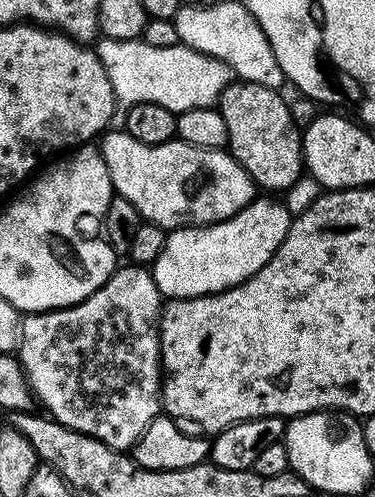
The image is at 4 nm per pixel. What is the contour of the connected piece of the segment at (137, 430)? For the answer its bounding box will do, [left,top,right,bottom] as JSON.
[17,263,161,450]

